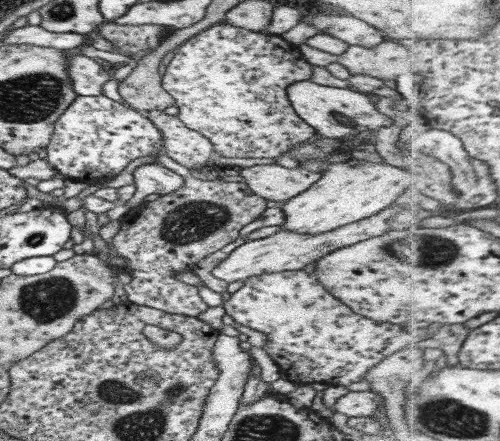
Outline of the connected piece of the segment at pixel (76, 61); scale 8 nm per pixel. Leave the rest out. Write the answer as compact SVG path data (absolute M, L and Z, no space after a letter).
M72 51L66 58L67 76L71 89L78 96L101 96L102 85L110 80L110 69L77 51Z

